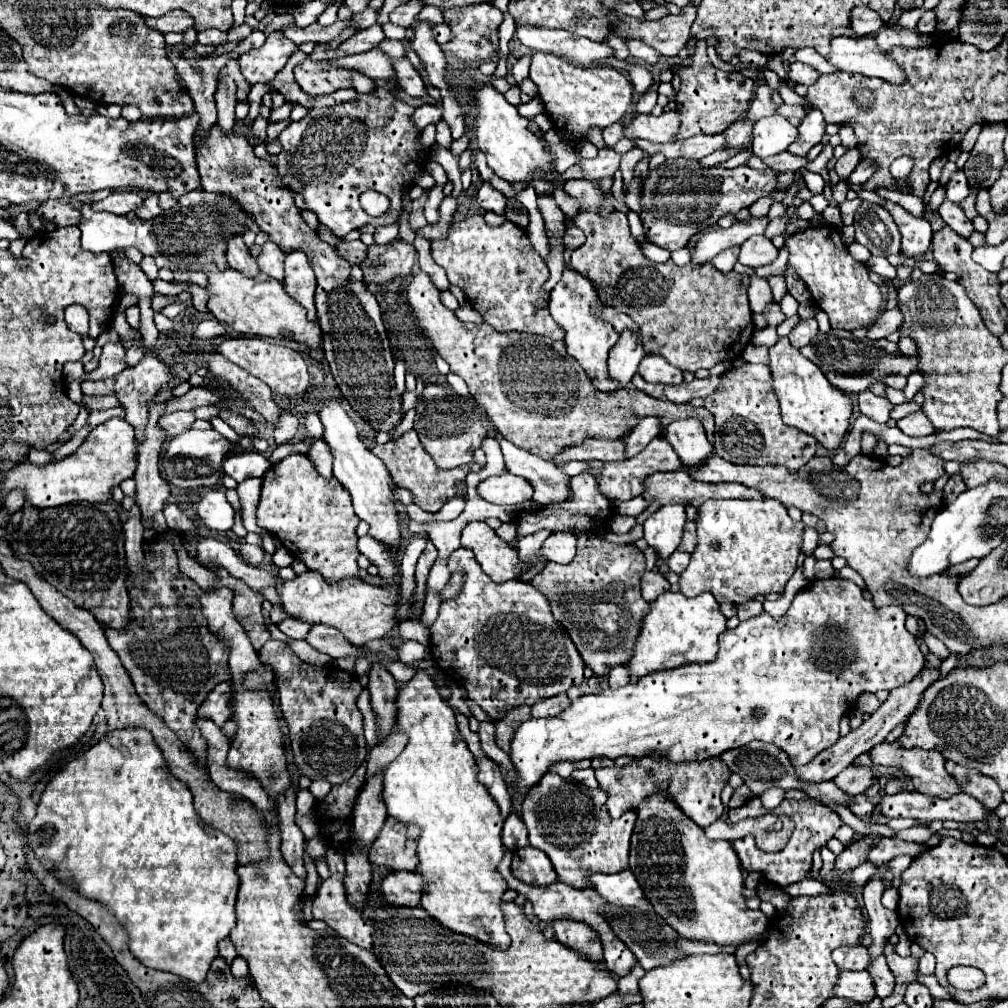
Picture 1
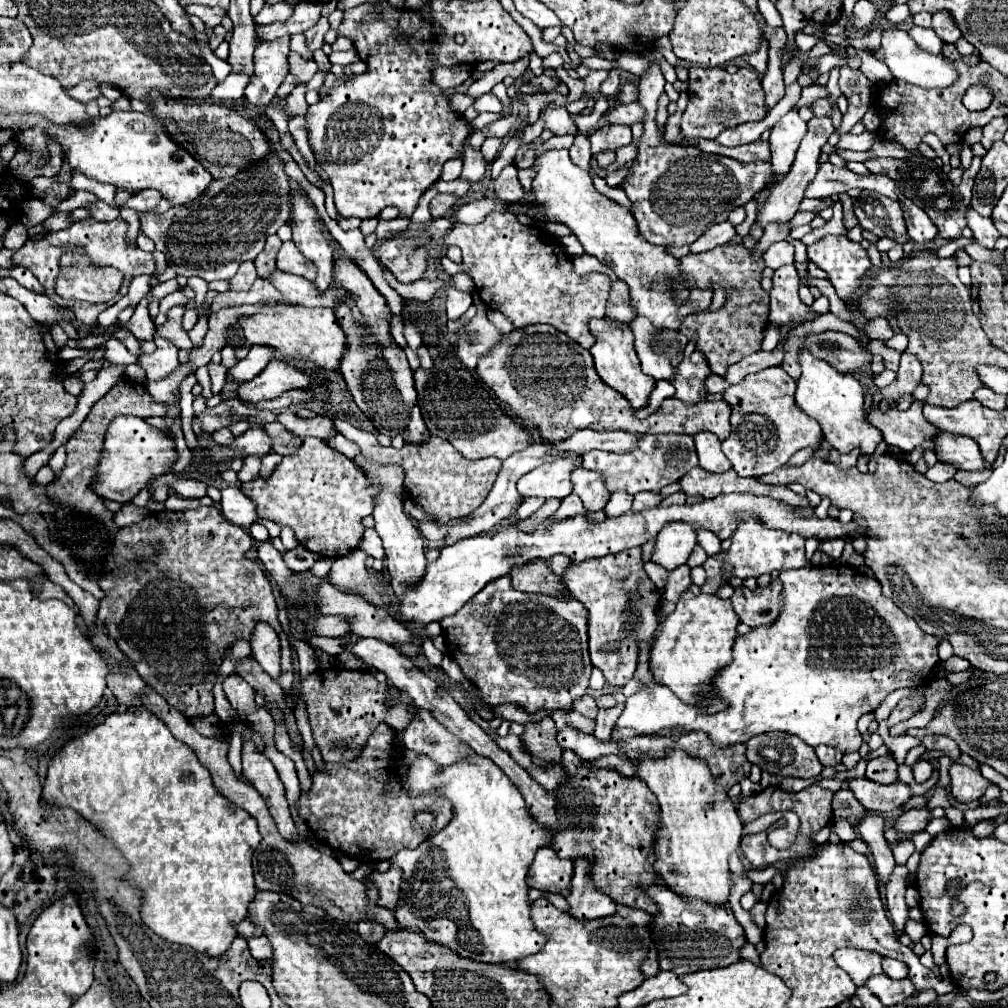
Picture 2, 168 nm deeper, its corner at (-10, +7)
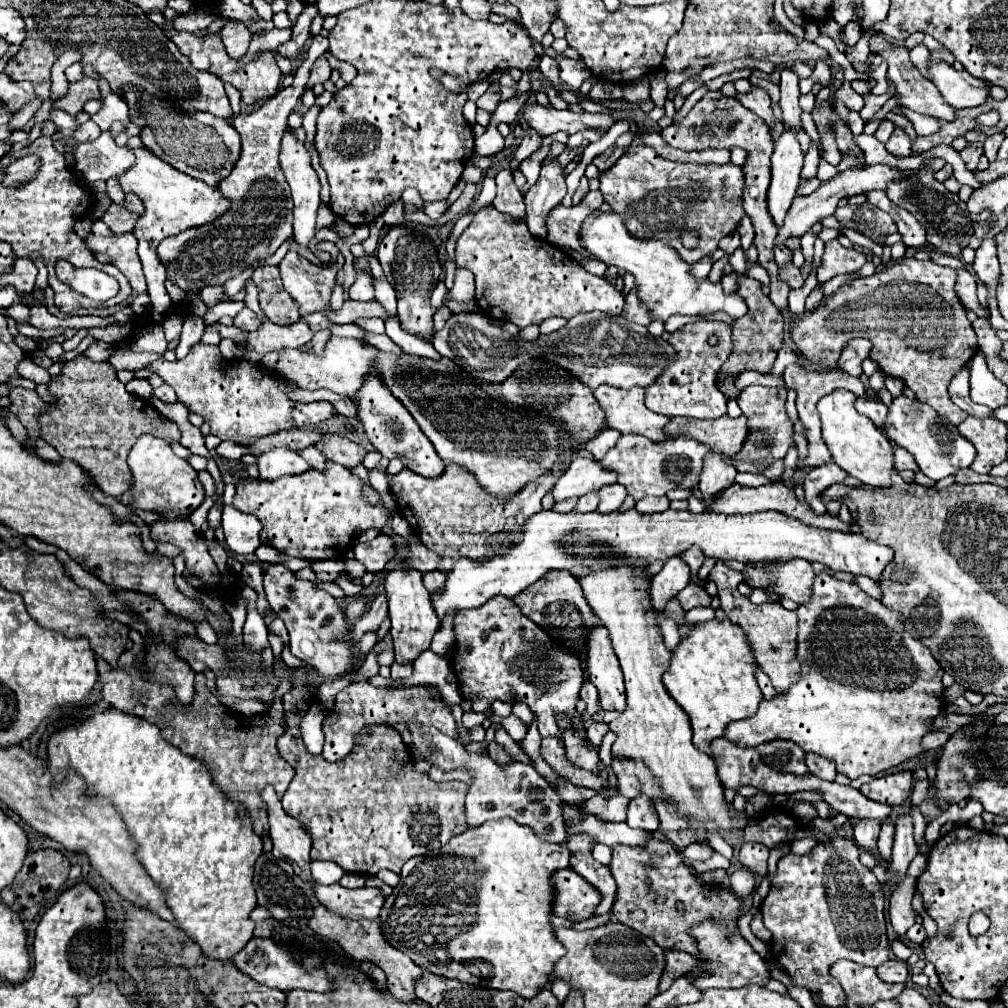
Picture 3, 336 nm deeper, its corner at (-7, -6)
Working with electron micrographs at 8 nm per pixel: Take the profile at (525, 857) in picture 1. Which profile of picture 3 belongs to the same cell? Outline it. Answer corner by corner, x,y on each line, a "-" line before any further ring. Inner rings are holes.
557,869
551,875
553,881
553,915
565,917
569,921
583,921
593,915
593,907
601,901
601,895
589,887
589,883
583,883
575,871

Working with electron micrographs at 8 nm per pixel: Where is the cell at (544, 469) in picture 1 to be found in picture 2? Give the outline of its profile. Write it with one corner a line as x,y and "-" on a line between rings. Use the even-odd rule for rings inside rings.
576,470
572,474
572,484
574,484
574,494
578,494
584,502
584,508
588,512
598,512
604,510
608,504
612,492
604,486
604,476
596,474
596,470

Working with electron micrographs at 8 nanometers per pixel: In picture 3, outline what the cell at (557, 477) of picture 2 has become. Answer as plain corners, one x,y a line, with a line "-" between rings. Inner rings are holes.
573,459
569,469
559,477
555,487
551,489
553,499
565,501
571,497
581,497
591,491
597,491
597,487
603,487
605,483
615,483
611,471
605,471
599,461
595,459

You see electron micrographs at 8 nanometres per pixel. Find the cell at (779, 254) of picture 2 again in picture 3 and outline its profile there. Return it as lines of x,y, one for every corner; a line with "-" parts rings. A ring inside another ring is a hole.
789,263
789,267
779,267
779,279
785,281
785,283
789,283
793,289
797,289
797,287
803,285
803,277
801,277
799,269
793,263

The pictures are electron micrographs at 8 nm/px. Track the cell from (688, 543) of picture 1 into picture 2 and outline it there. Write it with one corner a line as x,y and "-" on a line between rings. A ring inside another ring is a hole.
698,530
698,544
706,550
708,556
714,556
720,552
720,538
708,530

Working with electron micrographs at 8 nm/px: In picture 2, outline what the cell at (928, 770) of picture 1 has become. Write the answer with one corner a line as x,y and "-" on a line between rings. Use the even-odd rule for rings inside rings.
952,764
950,766
950,782
952,782
952,794
958,798
958,802
972,802
984,796
990,782
980,774
980,770
974,770
964,764

